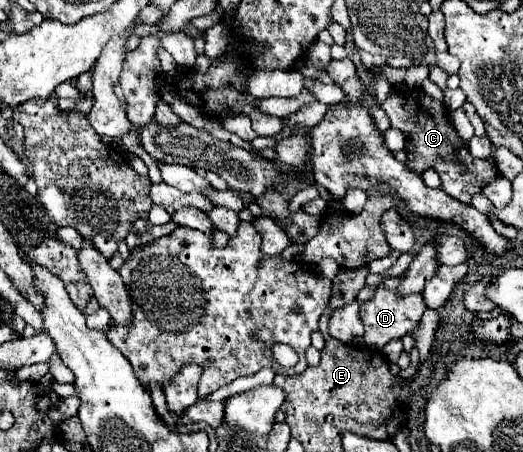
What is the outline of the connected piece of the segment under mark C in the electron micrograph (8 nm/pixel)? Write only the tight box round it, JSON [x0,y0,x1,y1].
[382,89,500,203]

